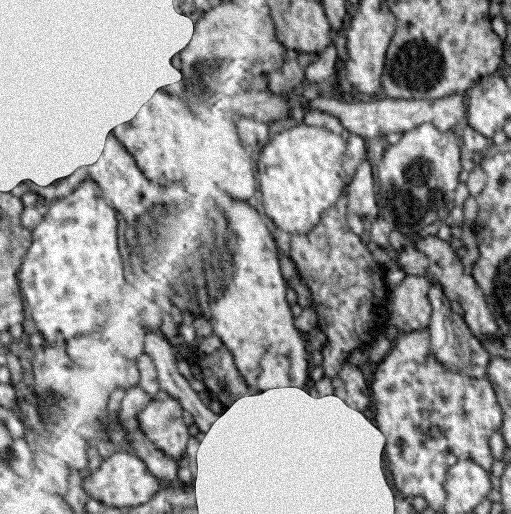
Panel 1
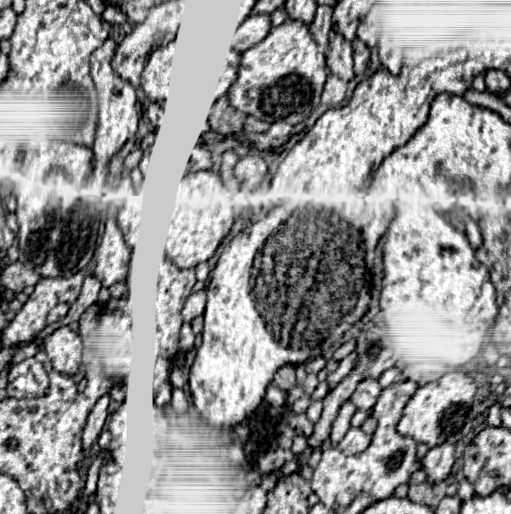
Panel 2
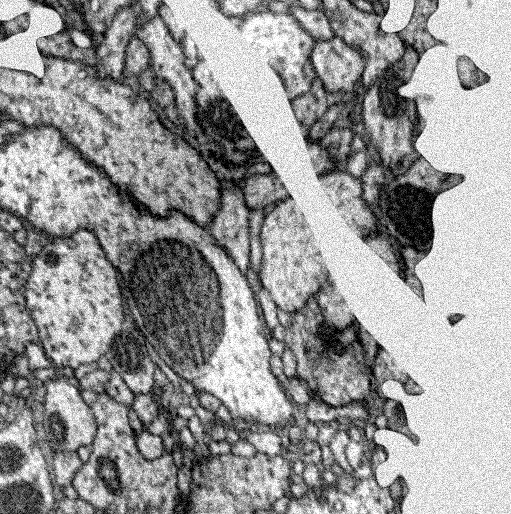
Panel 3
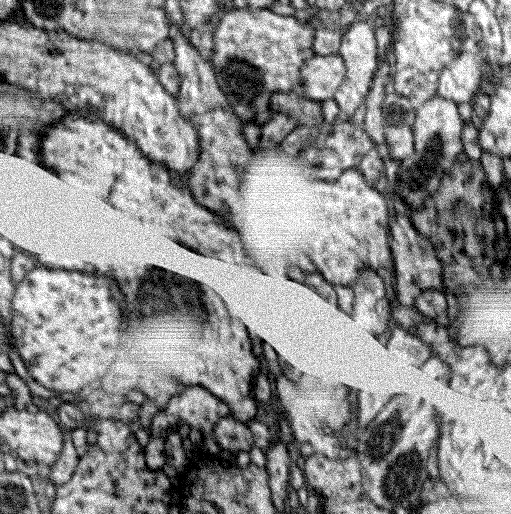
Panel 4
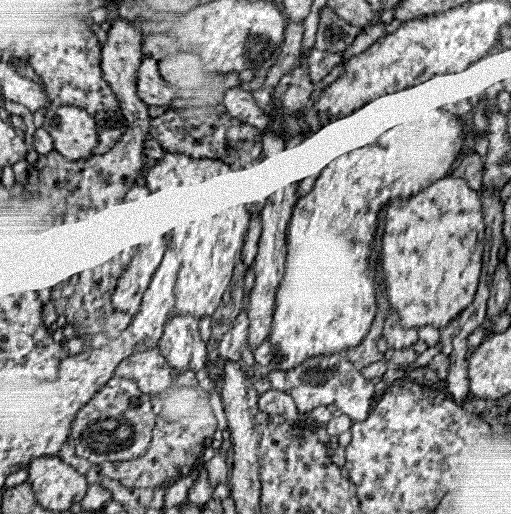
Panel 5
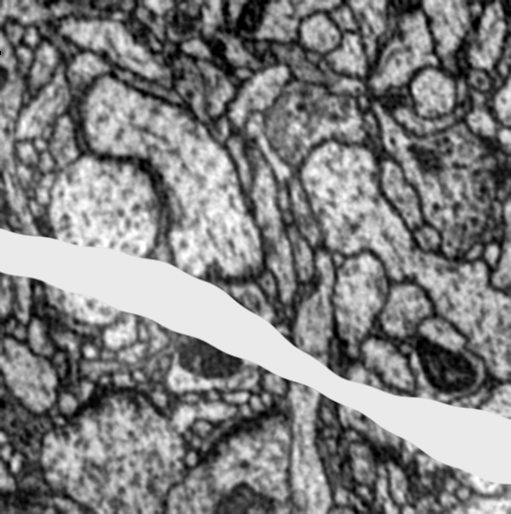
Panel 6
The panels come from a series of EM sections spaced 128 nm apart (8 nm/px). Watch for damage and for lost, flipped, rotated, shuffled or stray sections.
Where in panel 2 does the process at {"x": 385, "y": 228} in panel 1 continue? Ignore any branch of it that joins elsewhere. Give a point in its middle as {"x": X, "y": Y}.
{"x": 87, "y": 295}

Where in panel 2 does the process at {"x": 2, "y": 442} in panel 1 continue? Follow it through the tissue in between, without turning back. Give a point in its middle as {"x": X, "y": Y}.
{"x": 494, "y": 411}

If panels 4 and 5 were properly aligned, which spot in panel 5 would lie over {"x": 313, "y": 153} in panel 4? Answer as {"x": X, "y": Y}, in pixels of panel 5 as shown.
{"x": 206, "y": 128}

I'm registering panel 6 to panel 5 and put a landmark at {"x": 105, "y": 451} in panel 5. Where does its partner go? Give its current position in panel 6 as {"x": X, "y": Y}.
{"x": 458, "y": 393}

